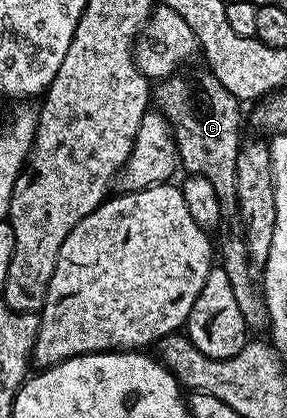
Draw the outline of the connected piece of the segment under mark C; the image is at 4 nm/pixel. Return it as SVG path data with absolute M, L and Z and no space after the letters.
M202 70L199 76L194 76L191 80L185 80L182 74L167 76L153 89L152 100L156 105L157 111L162 113L174 133L174 143L178 145L178 159L181 167L192 176L208 178L212 182L212 187L216 189L216 198L220 201L220 218L222 219L217 226L216 256L220 261L220 266L224 274L228 274L228 282L232 282L232 294L236 294L236 302L240 306L240 314L244 314L244 322L247 329L254 334L262 334L270 327L268 318L268 306L264 302L262 285L255 269L248 258L248 242L244 239L244 226L238 217L238 199L236 198L236 158L238 149L244 143L242 136L242 120L244 124L244 112L240 109L240 102L220 82L215 76L210 75L209 71Z

